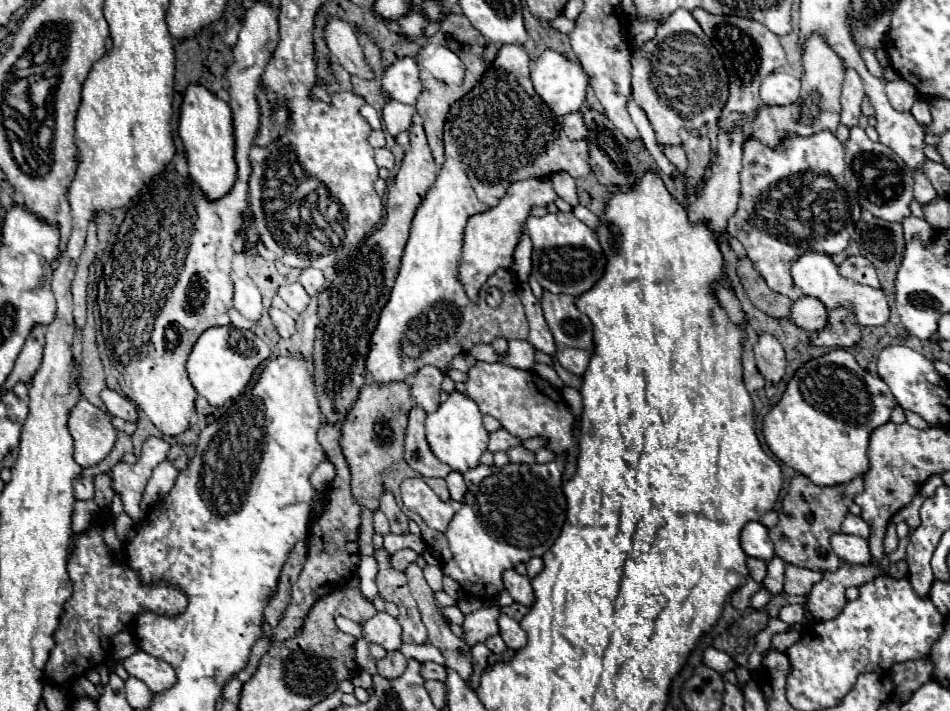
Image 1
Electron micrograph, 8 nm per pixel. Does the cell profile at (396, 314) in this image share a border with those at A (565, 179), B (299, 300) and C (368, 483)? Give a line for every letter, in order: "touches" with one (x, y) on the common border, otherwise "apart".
A: touches (567, 173)
B: apart
C: touches (387, 382)

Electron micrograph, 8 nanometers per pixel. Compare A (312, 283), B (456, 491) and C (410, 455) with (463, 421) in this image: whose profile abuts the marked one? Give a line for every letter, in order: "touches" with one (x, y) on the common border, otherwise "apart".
A: apart
B: touches (459, 471)
C: touches (431, 449)

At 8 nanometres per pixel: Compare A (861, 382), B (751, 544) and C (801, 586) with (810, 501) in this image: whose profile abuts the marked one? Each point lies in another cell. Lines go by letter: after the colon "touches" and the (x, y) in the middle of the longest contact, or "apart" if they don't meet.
A: touches (830, 485)
B: touches (771, 541)
C: touches (804, 567)

